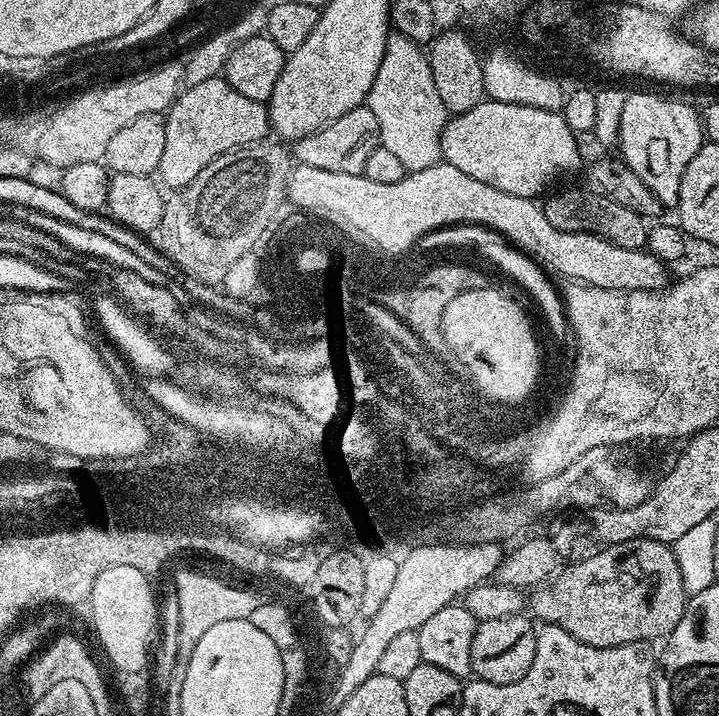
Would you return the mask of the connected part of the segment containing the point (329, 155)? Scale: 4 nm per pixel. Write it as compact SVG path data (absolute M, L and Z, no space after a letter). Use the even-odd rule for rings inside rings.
M362 103L354 110L342 114L342 118L334 118L334 122L322 126L317 132L295 140L290 155L295 163L314 166L317 170L334 170L334 174L358 176L363 173L370 154L380 145L378 118L374 118L374 110L370 110L367 103Z

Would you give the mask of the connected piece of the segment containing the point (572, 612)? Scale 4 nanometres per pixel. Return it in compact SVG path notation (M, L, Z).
M638 539L627 541L627 547L622 543L604 546L594 556L565 565L549 582L536 586L528 598L531 615L541 623L561 626L580 642L599 648L663 639L672 632L674 625L660 624L660 628L656 628L656 624L652 624L652 628L648 628L648 620L644 620L644 616L648 616L648 604L652 604L652 600L648 600L648 592L652 592L652 588L640 588L640 584L644 584L644 576L652 572L652 552L666 552L670 548L654 540L640 544Z

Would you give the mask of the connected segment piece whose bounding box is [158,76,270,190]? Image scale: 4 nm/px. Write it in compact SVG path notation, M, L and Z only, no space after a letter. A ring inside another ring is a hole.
M220 76L187 85L168 109L164 125L166 150L162 150L158 176L172 190L194 182L214 158L243 148L245 144L263 141L267 137L264 135L270 132L267 107L254 102L254 98L246 98L246 94L238 94L238 90Z

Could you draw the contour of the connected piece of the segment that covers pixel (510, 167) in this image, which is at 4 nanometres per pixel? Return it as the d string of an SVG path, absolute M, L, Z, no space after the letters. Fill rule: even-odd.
M485 99L483 104L474 106L469 112L453 115L445 123L444 132L440 135L440 154L443 163L458 166L462 174L470 174L470 178L478 178L478 182L486 182L486 186L506 190L506 194L536 198L544 188L544 176L572 172L579 166L580 148L576 140L577 133L566 126L559 111Z

